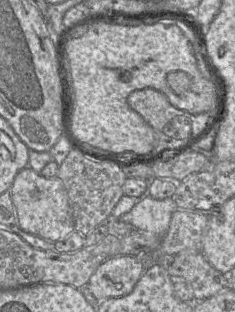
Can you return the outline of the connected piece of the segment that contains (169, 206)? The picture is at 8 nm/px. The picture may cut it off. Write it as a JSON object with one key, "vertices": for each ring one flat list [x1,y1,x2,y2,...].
{"vertices":[[146,195,119,219,139,231,164,236,168,230,172,214,177,210,172,198,156,200]]}

